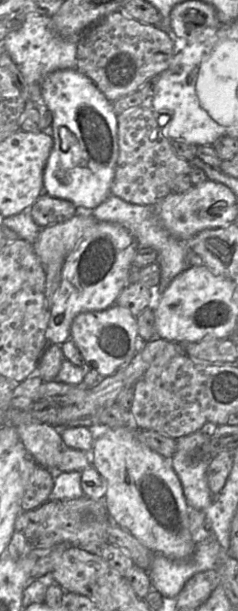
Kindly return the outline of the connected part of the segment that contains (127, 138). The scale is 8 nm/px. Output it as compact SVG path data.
M152 106L134 107L117 115L118 159L111 195L131 204L155 206L172 192L171 184L178 175L189 175L193 166L176 156L163 133L169 119L170 115L160 115Z

